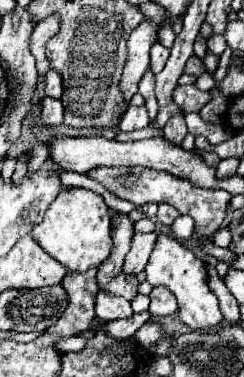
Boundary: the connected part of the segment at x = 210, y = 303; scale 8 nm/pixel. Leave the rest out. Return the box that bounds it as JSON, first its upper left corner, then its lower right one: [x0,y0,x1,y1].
[145,232,223,330]

